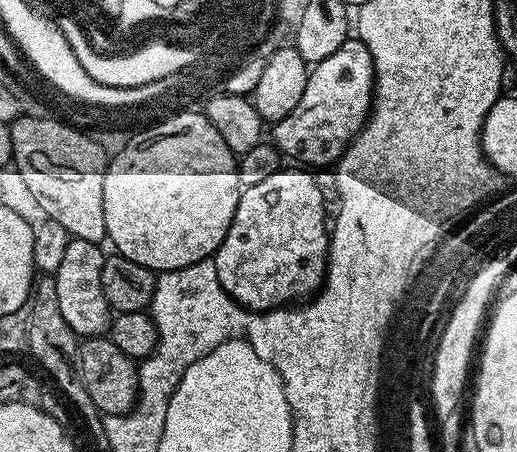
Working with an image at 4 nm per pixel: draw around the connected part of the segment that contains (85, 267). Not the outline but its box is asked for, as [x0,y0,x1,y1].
[52,239,112,338]

